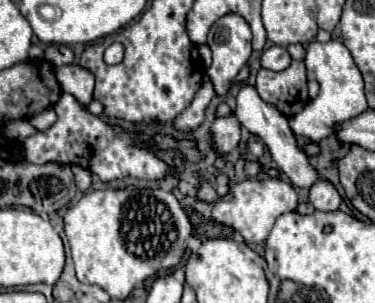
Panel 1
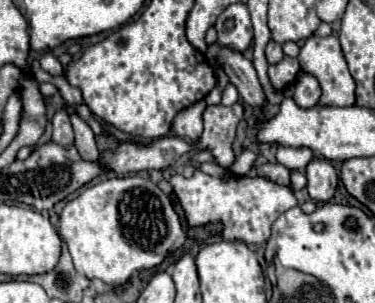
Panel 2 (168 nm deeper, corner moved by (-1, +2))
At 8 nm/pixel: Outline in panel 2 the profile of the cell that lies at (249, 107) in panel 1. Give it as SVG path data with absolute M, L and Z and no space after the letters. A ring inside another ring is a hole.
M214 44L208 48L208 58L218 58L222 62L226 74L230 76L230 82L238 88L238 94L244 104L248 104L254 110L264 110L266 104L266 94L264 88L256 76L256 70L244 54L232 52L232 50L222 50L222 46Z

